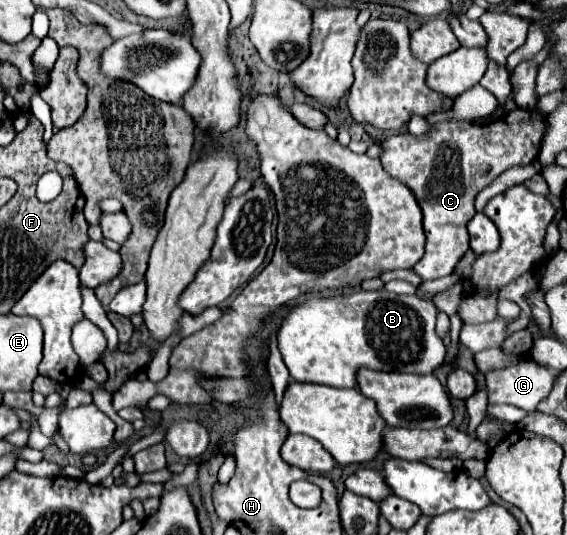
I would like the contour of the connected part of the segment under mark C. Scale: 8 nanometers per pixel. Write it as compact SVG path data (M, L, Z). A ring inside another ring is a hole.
M514 108L498 122L490 124L434 124L428 136L414 138L412 134L396 134L382 142L384 154L380 162L396 180L404 182L416 196L424 214L426 252L412 268L422 280L436 280L454 272L468 246L468 220L474 218L474 198L498 174L512 166L530 164L538 150L546 122L534 110Z

